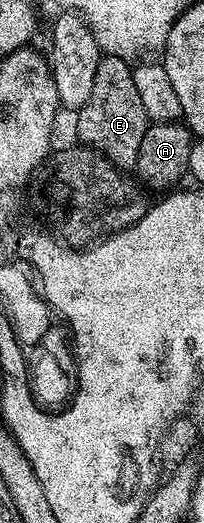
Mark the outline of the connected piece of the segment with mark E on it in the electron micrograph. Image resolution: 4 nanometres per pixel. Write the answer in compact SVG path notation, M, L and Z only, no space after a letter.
M106 54L100 55L99 61L97 62L97 78L93 78L93 94L89 94L89 102L85 107L78 109L77 116L79 121L76 122L75 128L79 131L79 136L84 145L88 148L94 148L95 151L101 153L105 159L109 162L113 162L119 168L124 170L131 170L135 168L137 162L137 154L141 150L141 138L145 138L145 130L148 126L147 115L145 114L145 106L141 106L141 94L137 90L137 86L133 83L133 74L131 73L132 65L128 61L123 60L120 56L109 56Z

